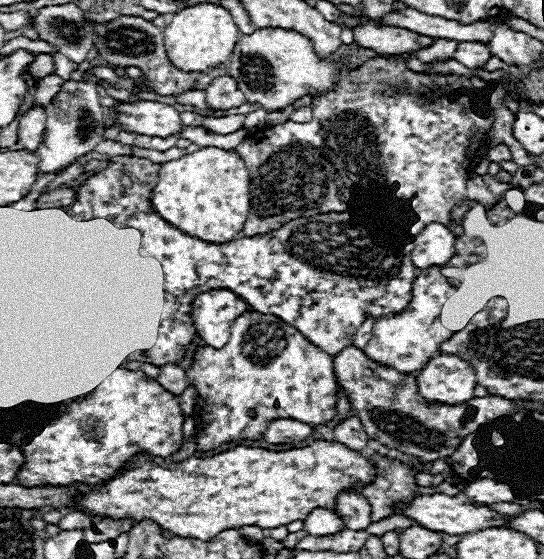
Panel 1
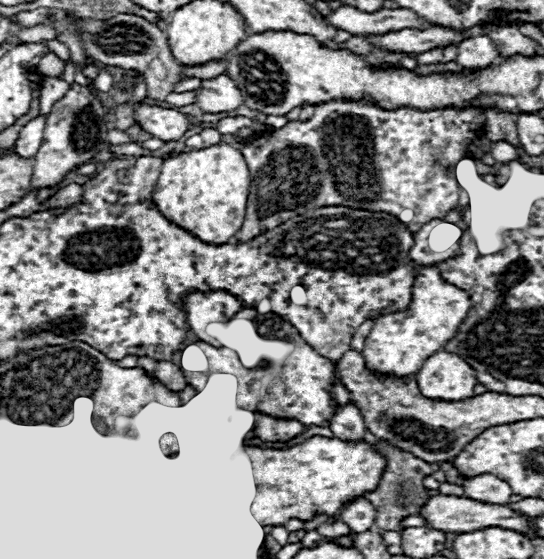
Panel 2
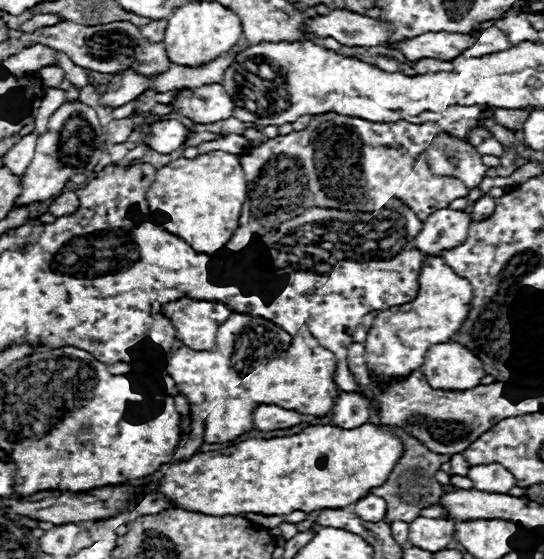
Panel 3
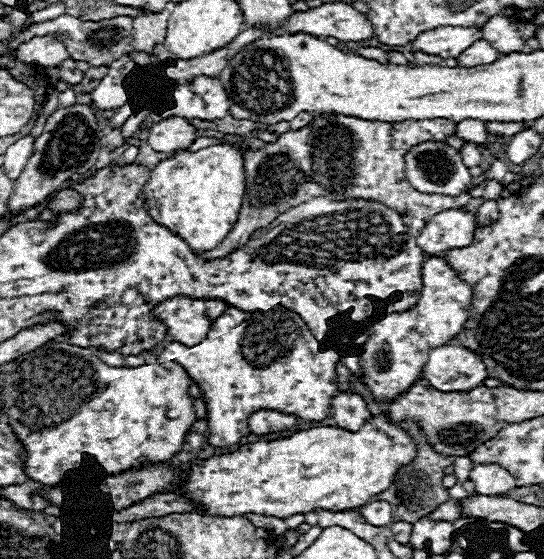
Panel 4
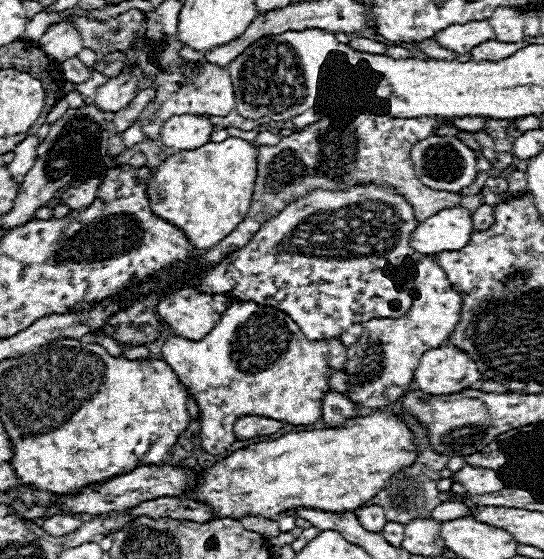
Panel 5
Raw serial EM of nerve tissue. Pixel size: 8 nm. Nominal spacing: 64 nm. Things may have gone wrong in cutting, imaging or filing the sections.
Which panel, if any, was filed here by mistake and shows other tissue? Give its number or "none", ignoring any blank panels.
none

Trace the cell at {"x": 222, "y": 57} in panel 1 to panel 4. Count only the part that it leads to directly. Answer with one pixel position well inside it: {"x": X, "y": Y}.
{"x": 208, "y": 22}

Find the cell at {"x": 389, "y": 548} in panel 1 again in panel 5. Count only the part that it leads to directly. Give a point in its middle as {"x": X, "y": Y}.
{"x": 394, "y": 532}

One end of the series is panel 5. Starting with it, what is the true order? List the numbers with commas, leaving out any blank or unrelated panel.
5, 4, 3, 2, 1

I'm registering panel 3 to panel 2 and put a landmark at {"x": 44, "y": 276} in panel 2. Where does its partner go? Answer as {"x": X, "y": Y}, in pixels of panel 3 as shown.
{"x": 38, "y": 284}

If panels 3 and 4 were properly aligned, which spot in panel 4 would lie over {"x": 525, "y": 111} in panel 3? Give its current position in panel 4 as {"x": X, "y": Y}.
{"x": 511, "y": 124}

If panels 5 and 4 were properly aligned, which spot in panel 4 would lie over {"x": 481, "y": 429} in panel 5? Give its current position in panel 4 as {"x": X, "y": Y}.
{"x": 489, "y": 424}

